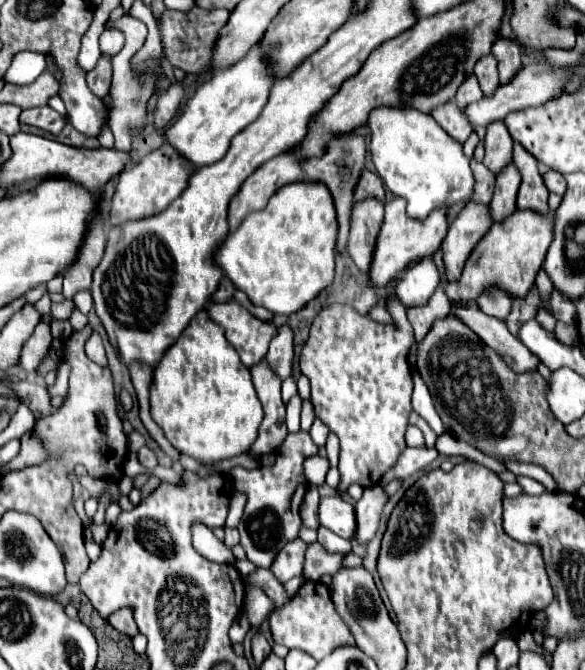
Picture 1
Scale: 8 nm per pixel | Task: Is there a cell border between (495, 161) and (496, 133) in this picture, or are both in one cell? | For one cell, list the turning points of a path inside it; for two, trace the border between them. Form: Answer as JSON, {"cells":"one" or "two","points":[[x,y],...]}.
{"cells":"one","points":[[488,147]]}

